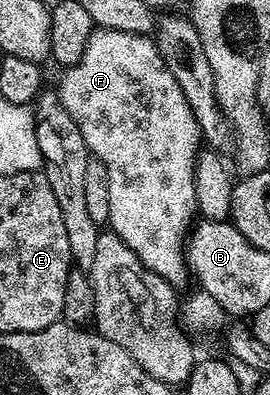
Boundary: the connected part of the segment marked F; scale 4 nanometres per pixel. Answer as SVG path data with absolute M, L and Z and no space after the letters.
M96 26L93 27L92 33L90 34L90 42L86 42L86 50L82 50L82 58L78 58L78 62L67 65L67 67L65 67L61 72L64 73L62 73L60 76L60 88L58 87L58 95L60 101L62 102L62 106L66 106L66 114L70 114L70 118L74 118L74 122L78 122L78 130L82 130L82 138L86 142L89 153L91 153L95 160L102 162L102 166L106 166L106 174L110 178L110 218L108 219L108 224L110 225L111 231L116 232L118 234L118 238L122 238L122 242L126 242L126 246L130 246L130 250L134 250L134 254L138 254L138 258L147 266L147 268L150 269L151 272L158 274L166 282L170 282L173 288L177 290L183 289L183 284L186 283L187 280L190 280L186 241L194 227L194 221L198 216L196 210L196 195L194 194L194 170L196 169L196 158L202 151L202 137L200 135L200 127L198 126L198 122L194 118L194 110L190 110L190 102L186 102L186 94L182 94L182 89L178 86L178 82L174 82L174 74L170 74L170 70L166 66L166 62L160 53L160 47L157 46L155 39L148 34L139 36L133 32L127 32L126 30L110 30L109 28Z

